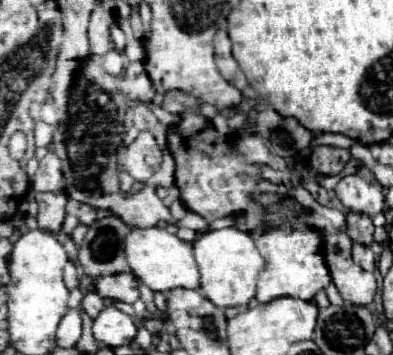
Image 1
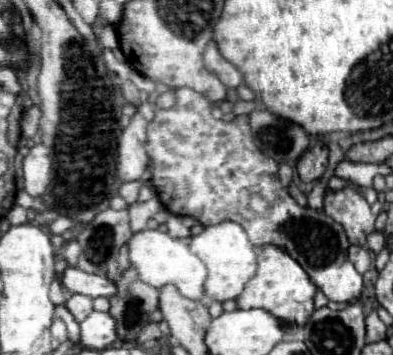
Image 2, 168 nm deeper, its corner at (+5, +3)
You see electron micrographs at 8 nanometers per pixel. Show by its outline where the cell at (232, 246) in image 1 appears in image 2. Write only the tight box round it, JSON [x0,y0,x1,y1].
[190,221,258,303]

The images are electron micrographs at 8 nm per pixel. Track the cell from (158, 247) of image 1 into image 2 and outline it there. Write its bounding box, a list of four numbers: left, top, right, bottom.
[128,229,206,301]

